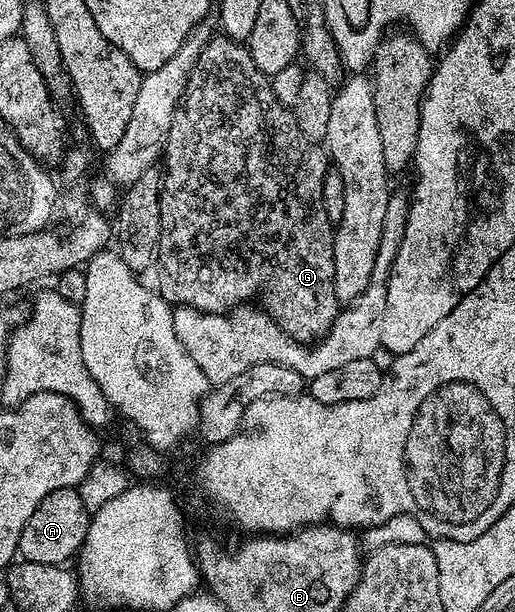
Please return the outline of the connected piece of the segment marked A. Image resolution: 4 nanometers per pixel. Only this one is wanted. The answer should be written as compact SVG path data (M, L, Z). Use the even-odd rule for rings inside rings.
M77 488L52 490L32 510L32 518L24 522L24 530L18 539L18 556L28 564L65 565L65 560L73 561L86 537L86 527L90 524L91 513L86 508Z

